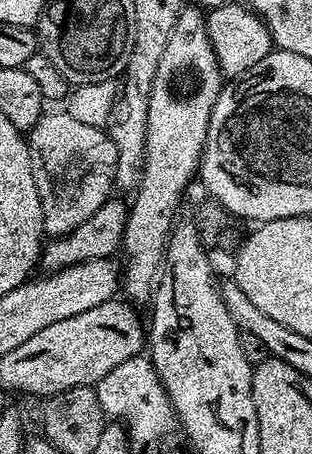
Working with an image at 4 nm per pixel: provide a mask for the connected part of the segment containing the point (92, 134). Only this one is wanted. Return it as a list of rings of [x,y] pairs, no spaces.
[[[47,112],[29,132],[29,145],[33,180],[37,184],[37,196],[41,196],[44,235],[71,234],[77,224],[85,224],[112,197],[117,148],[110,133],[98,126],[81,124],[81,120],[73,120],[65,112]]]

